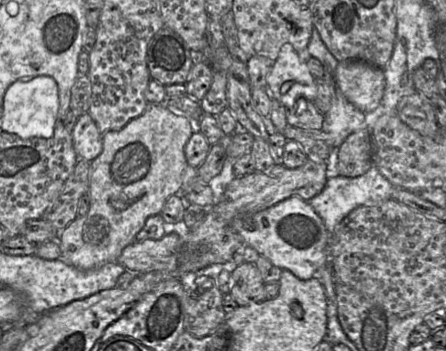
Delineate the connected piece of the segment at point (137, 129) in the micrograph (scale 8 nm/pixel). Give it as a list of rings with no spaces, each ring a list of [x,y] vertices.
[[[148,103],[145,111],[122,129],[103,133],[103,149],[90,162],[89,210],[85,216],[77,216],[59,232],[60,259],[82,270],[117,262],[123,249],[135,241],[147,218],[160,214],[171,195],[180,194],[183,173],[188,166],[184,148],[195,130],[198,129],[193,120],[174,111],[166,103]]]

